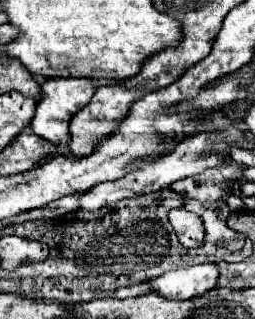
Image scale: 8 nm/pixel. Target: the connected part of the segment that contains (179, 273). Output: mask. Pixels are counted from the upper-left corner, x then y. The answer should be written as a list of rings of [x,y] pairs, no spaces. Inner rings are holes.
[[[199,264],[165,272],[163,276],[151,280],[151,288],[153,292],[165,294],[167,298],[189,300],[197,294],[213,290],[217,286],[217,280],[219,280],[217,264]]]

